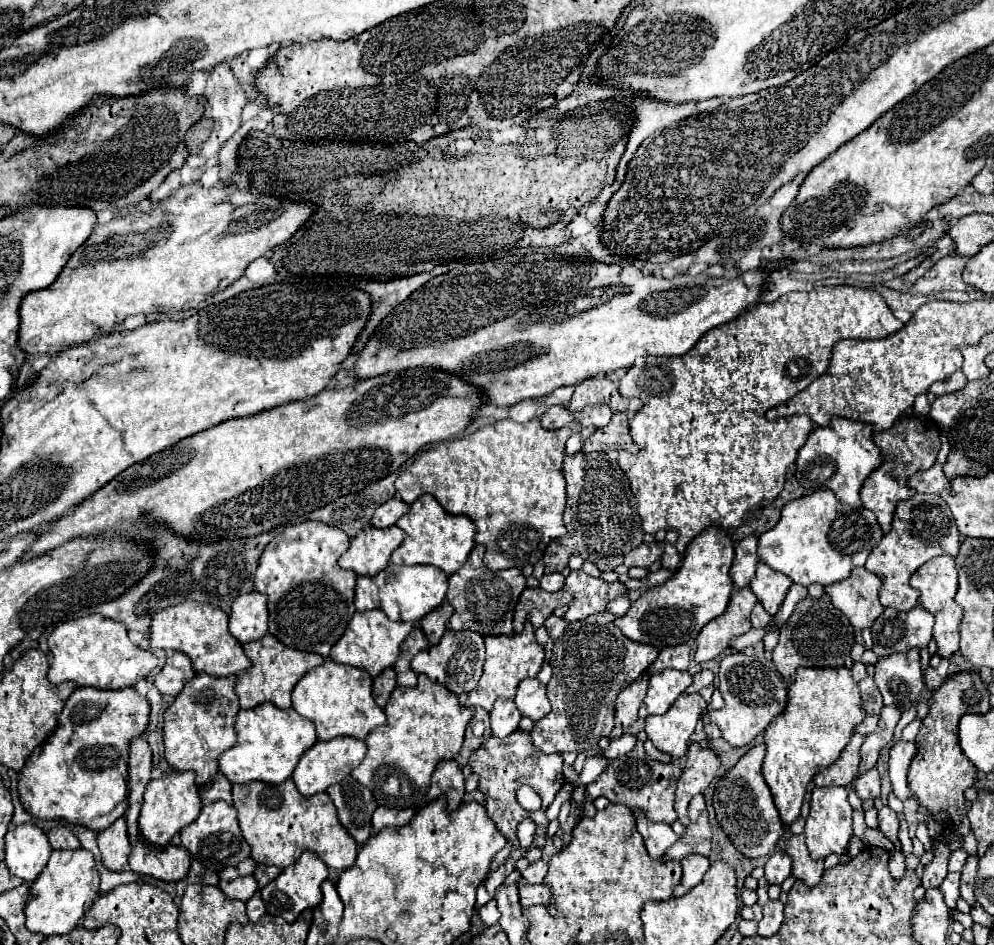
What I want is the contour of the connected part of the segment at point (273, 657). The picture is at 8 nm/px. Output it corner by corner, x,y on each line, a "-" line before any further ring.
265,634
257,642
247,642
243,644
245,656
253,662
253,666
237,676
235,684
235,694
239,698
239,708
255,708
263,702
271,702
277,708
289,708
291,706
291,690
293,686
307,674
311,668
317,668
325,662
323,656
309,654
309,652
297,652
293,648
283,646
273,634

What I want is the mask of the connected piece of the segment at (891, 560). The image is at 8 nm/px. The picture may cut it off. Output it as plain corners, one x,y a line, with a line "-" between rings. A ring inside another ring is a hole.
915,494
913,498
899,502
891,532
883,536
883,540
877,544
877,548
869,554
865,562
865,568
883,580
883,586
879,590
881,604
893,606
903,612
915,608
919,600
919,592
909,586
911,574
927,560
939,554
955,556
959,544
961,540
959,540
959,530
955,526
953,514
939,494

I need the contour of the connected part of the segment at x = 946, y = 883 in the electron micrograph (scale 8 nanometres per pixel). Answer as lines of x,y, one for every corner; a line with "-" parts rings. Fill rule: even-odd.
953,872
953,874
949,874
949,876
943,880
943,884
939,886
939,890
943,892
945,904
947,904
949,908
955,908
955,902
957,902
957,898
959,898
959,884
961,884
959,878
961,878
961,874

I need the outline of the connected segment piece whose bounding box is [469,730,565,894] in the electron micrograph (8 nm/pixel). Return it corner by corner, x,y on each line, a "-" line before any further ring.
515,730
513,734
509,734
507,738
495,738
491,736
483,746
479,746
471,758
469,758
469,766
475,774
479,774
479,790
485,794
485,808
487,808
487,814
489,818
497,824
497,828
513,842
513,852
511,856
505,860
503,866
499,866
493,874
487,876
485,880
485,886
489,890
489,894
495,894
497,886
503,884
503,880
507,878
507,874
511,874
515,870
515,862
525,856
527,850
523,850
517,842
517,836
515,836
515,830
517,830
517,824
523,820
523,808
519,806
517,798
515,798
515,792
523,786
523,784
529,784
535,792
539,792
539,796
543,798
543,806
539,812
533,812
531,818
535,820
537,824
537,832
535,832
535,848
543,848
545,846
545,834
547,834
547,826
549,826
549,820
545,816
545,810
549,808
549,804
553,802
555,794
559,792
559,788
565,784
565,778
563,778
563,772
561,772
561,766
563,766
563,760
559,754
553,754
553,756
547,756
547,754
541,754
537,748
533,748
531,744
531,736
523,730

